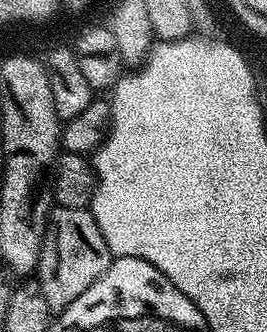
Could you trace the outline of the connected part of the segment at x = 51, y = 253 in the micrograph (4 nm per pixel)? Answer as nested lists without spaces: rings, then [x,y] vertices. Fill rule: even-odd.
[[[63,205],[51,208],[36,270],[38,290],[44,295],[44,303],[48,303],[51,314],[60,314],[76,303],[76,299],[108,271],[111,260],[108,243],[104,243],[104,235],[100,235],[100,227],[96,227],[96,219],[89,208],[73,209]]]

